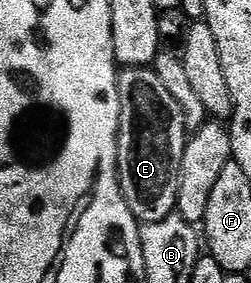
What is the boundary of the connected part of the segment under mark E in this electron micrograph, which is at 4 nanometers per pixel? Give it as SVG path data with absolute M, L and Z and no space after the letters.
M129 66L121 69L118 77L122 112L120 113L120 137L116 148L116 164L120 168L120 187L126 204L137 222L141 224L161 222L176 214L180 172L174 161L174 154L172 158L172 150L168 147L168 138L176 137L179 126L186 121L184 108L178 100L174 100L170 88L166 88L166 84L158 80L155 69L147 66Z

